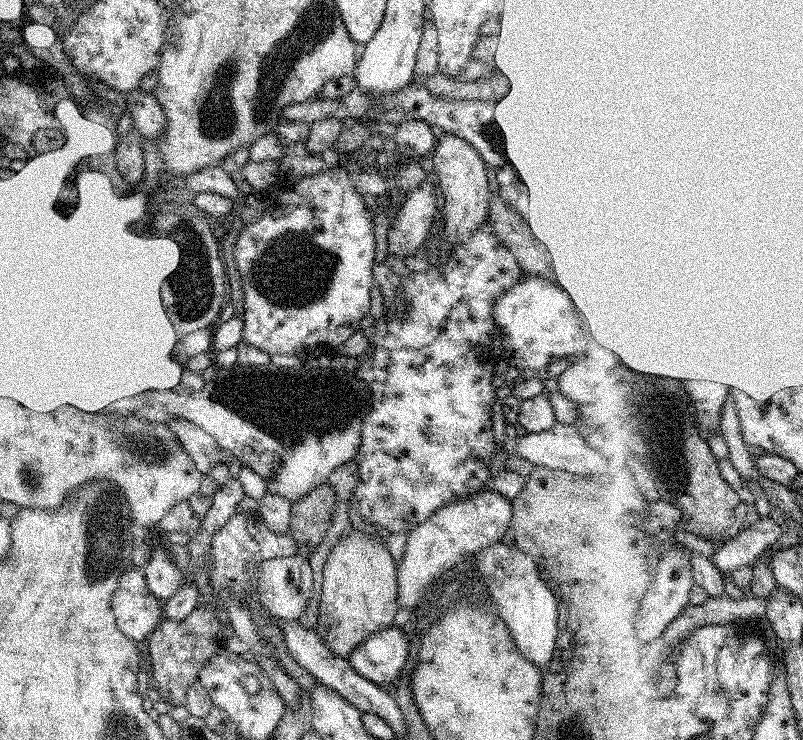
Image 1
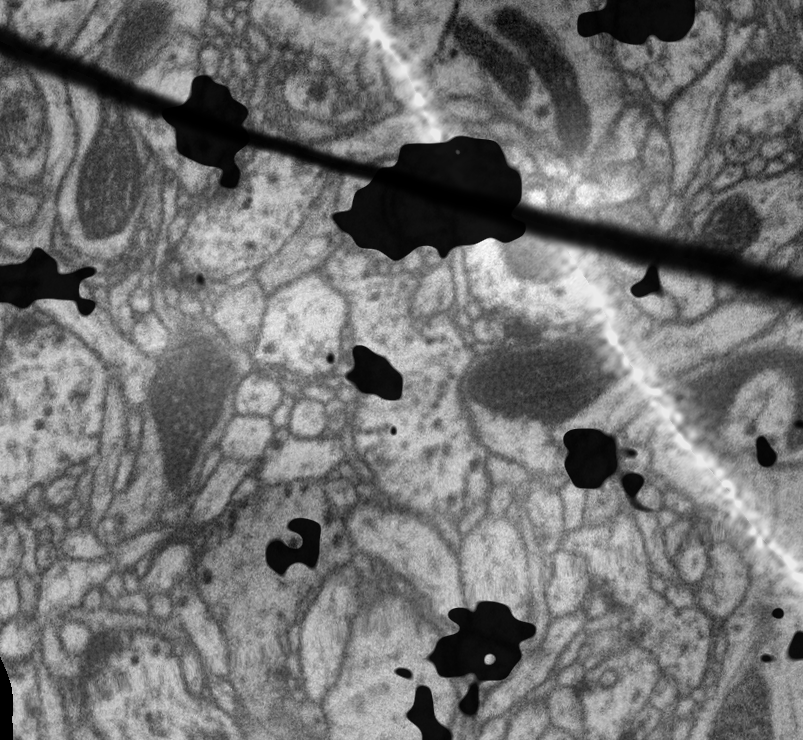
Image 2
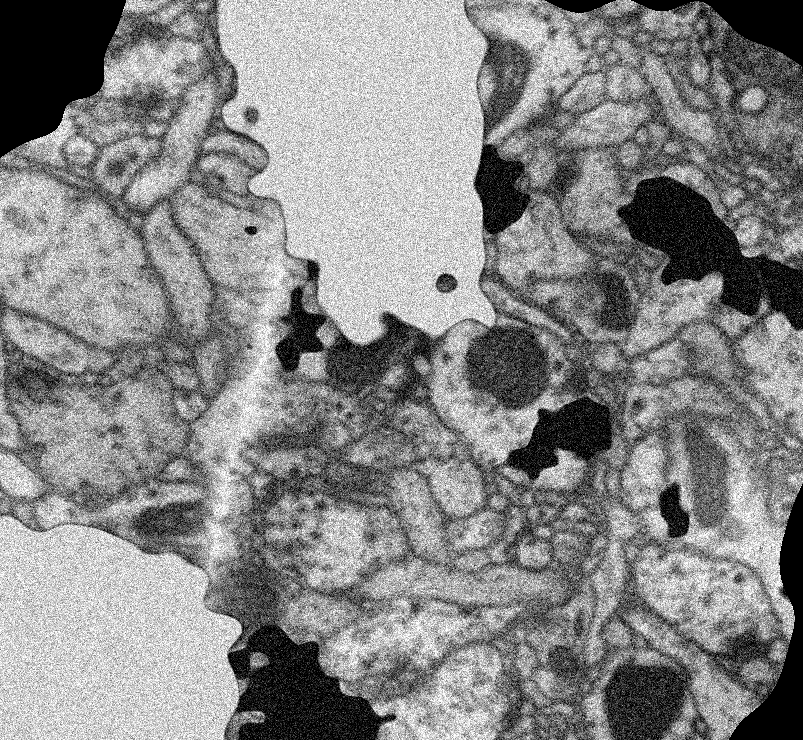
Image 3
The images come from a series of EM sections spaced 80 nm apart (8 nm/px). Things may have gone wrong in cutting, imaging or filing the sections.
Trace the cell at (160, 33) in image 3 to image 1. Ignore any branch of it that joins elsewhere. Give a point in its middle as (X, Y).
(256, 717)

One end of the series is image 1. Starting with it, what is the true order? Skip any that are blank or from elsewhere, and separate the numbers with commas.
1, 2, 3

